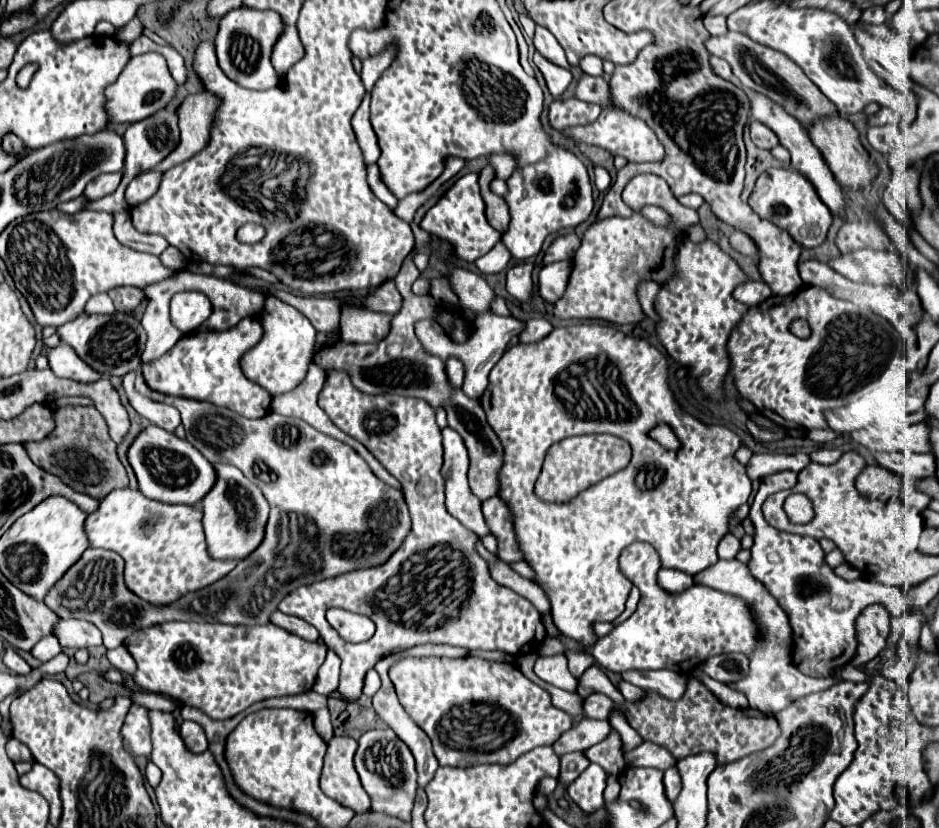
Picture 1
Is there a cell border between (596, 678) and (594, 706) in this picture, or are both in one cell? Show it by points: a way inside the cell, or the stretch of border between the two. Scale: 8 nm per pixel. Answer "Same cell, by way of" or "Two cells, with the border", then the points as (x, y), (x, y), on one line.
Two cells, with the border (585, 697), (588, 697), (590, 696), (590, 694), (593, 693), (606, 694), (606, 696), (609, 696), (615, 702), (615, 704), (617, 704), (617, 708)

